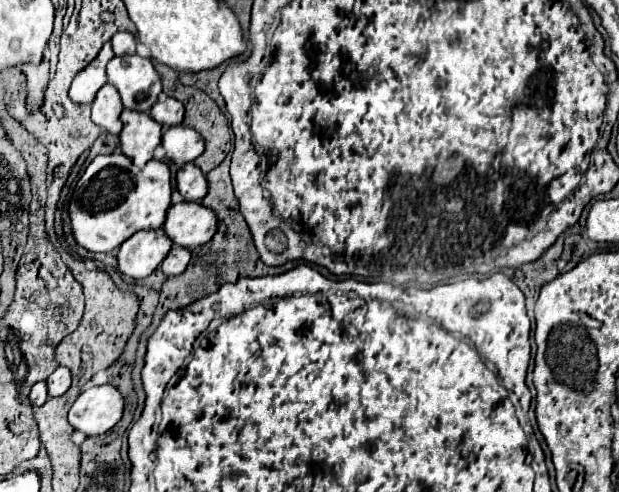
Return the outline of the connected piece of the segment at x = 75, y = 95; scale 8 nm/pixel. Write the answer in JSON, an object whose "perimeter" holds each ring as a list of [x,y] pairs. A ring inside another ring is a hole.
{"perimeter":[[[107,42],[99,56],[83,70],[75,76],[73,84],[71,84],[71,90],[69,90],[69,96],[71,100],[75,102],[87,102],[91,104],[91,100],[95,98],[97,90],[107,82],[107,74],[105,74],[105,66],[107,62],[113,58],[113,48],[111,48],[111,42]]]}

